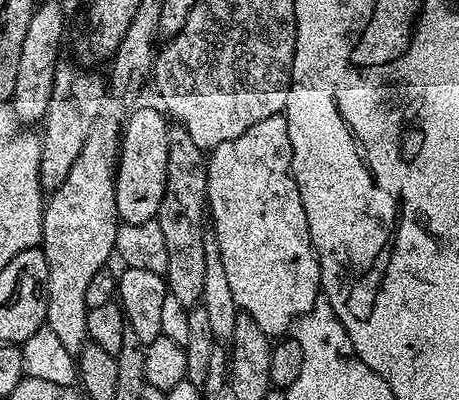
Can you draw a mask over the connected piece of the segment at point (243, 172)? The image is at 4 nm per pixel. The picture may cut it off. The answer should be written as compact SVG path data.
M285 115L264 118L264 122L248 126L240 138L220 142L220 146L212 149L206 166L206 202L212 221L212 235L220 246L220 258L224 261L232 298L241 311L256 318L256 326L260 326L266 336L278 338L289 333L294 321L320 298L322 275L318 256L310 241L304 202L294 181L292 146Z

